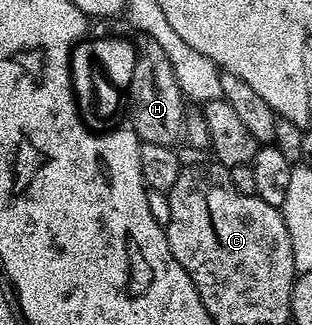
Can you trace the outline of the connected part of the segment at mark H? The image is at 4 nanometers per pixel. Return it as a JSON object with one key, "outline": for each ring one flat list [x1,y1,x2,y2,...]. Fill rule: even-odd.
{"outline":[[138,34,133,39,135,49,138,51,138,59,136,60,136,68,132,75,132,82,128,89,130,95,130,122,133,132,138,141,148,144,160,144,161,146,177,147,179,140,183,137,186,129,186,121,188,117,187,99,182,96,182,89,176,80,176,72,172,72,172,64,168,64,168,56,164,56,164,48,160,48,160,44,156,44,156,40,152,40,152,36,147,34]]}

